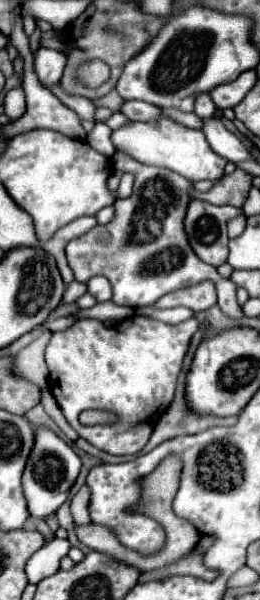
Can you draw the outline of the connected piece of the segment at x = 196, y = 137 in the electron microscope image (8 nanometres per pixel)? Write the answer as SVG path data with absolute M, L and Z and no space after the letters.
M133 121L125 129L113 131L113 143L117 149L129 153L133 159L147 163L147 165L157 165L171 169L187 179L195 181L215 181L221 177L221 155L217 155L211 145L207 143L205 135L197 129L187 129L181 127L175 121L157 121L157 123L139 123Z

